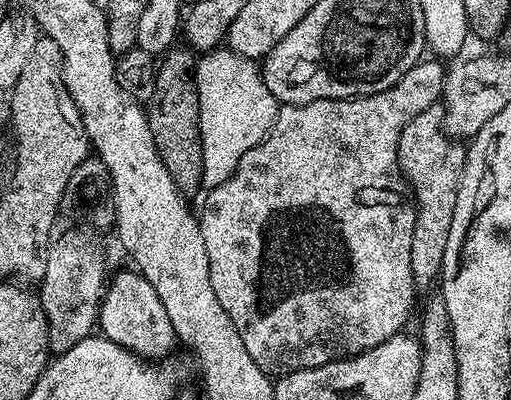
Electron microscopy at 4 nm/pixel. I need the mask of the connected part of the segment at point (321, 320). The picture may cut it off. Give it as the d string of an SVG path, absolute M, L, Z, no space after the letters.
M424 58L420 60L396 84L389 86L389 90L381 90L377 94L354 96L352 100L318 100L317 102L309 102L308 104L282 105L279 113L275 115L275 120L271 123L271 129L268 130L265 139L257 146L253 146L253 150L249 150L243 155L241 162L237 162L235 173L228 180L221 182L216 188L210 189L206 193L208 196L207 201L203 204L203 216L201 212L198 221L201 238L205 238L205 254L209 254L209 278L213 282L213 294L217 294L217 302L221 302L225 314L229 314L231 325L237 330L237 334L241 334L241 342L245 342L245 350L249 350L249 358L253 358L253 362L257 362L257 366L261 366L261 370L267 373L268 376L272 378L288 376L289 373L296 372L297 370L325 366L326 364L332 364L335 360L346 360L348 356L359 356L365 350L373 350L373 346L381 346L381 342L400 335L406 329L403 327L406 326L407 319L411 316L411 307L414 306L415 295L417 295L415 279L413 278L413 266L411 265L413 226L415 225L415 201L410 188L407 186L407 180L403 177L403 171L399 169L399 163L397 162L397 142L401 138L401 130L405 130L405 126L410 120L417 118L417 114L429 110L429 106L440 103L443 95L445 68L444 65L441 66L438 63L442 64L435 58Z

